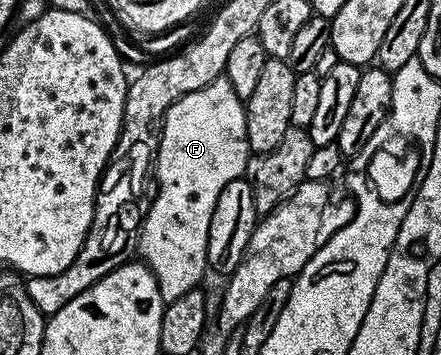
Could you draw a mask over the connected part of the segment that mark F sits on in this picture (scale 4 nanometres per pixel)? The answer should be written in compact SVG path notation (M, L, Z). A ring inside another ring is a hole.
M226 79L210 82L206 87L186 95L173 103L164 115L164 127L160 131L160 149L154 162L154 181L160 184L155 190L152 206L138 234L138 253L143 264L156 276L156 282L165 302L186 295L186 291L201 284L208 268L208 232L214 215L214 203L222 195L226 183L234 183L244 177L250 150L246 135L245 102L230 87Z

